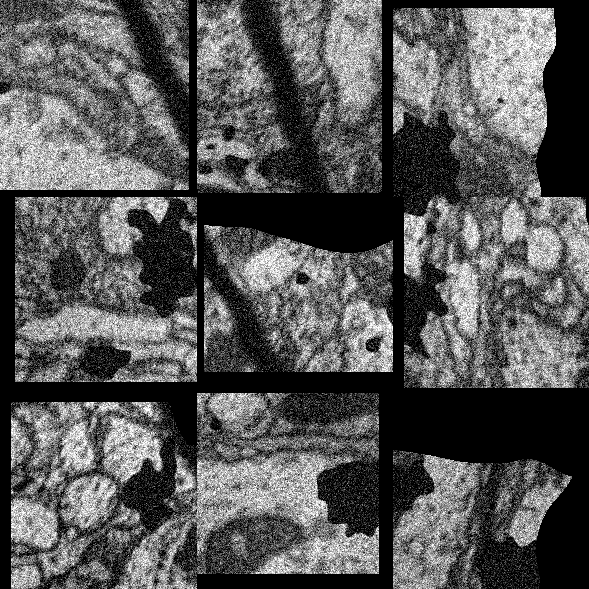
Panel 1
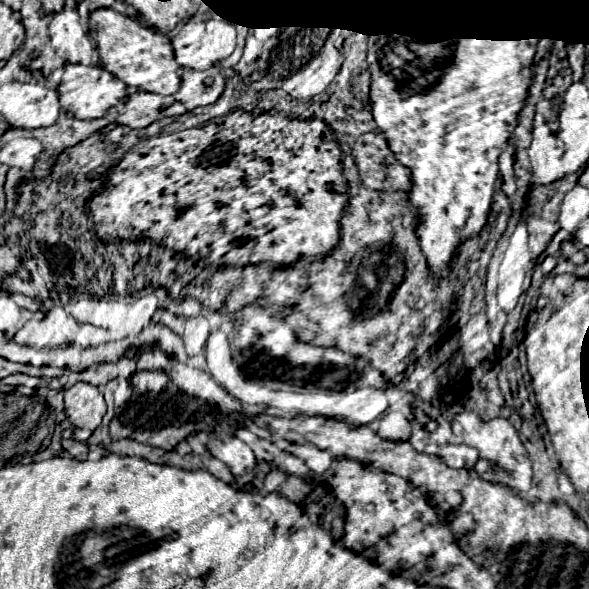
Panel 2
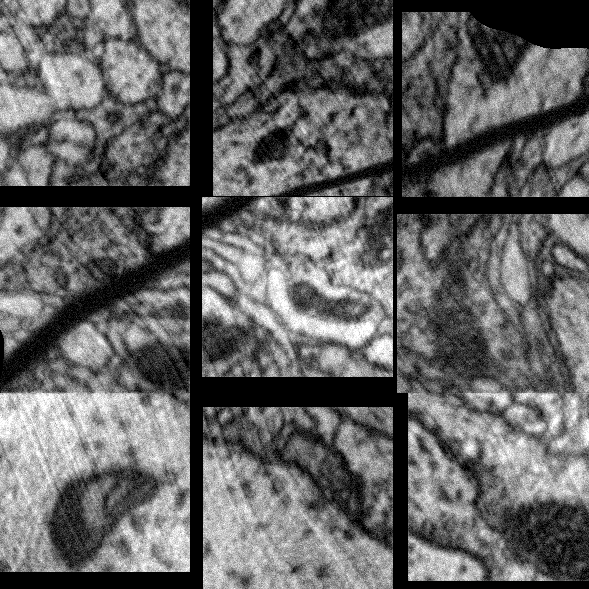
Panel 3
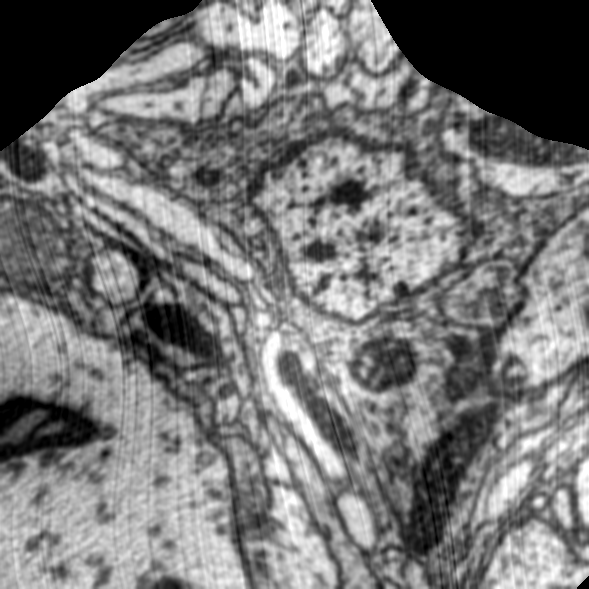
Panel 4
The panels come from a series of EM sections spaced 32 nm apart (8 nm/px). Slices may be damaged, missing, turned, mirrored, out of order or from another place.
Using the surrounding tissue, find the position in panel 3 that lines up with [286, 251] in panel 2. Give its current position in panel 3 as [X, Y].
[316, 214]

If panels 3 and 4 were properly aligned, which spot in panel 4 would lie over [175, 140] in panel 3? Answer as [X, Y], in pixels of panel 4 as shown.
[313, 139]

